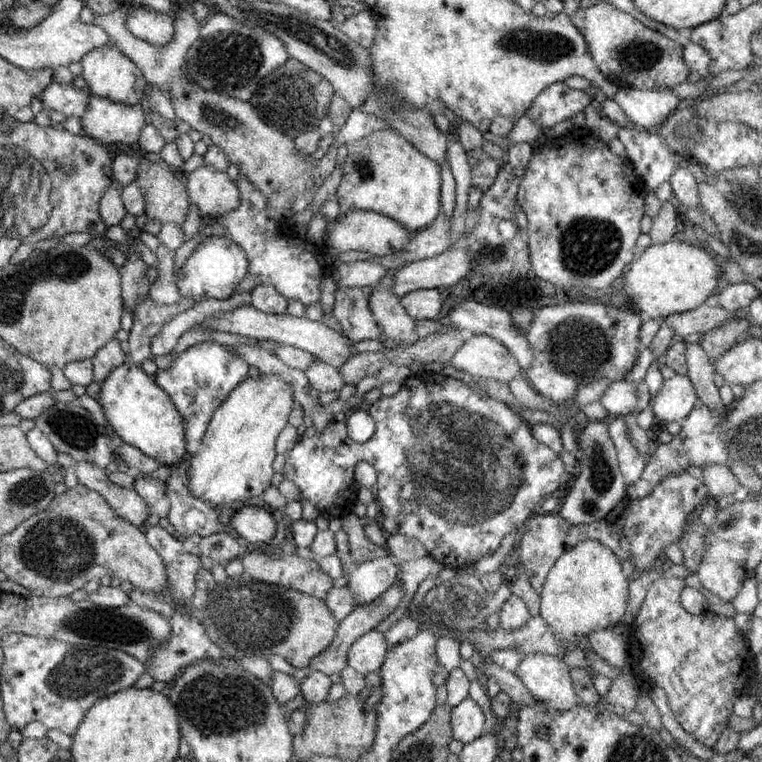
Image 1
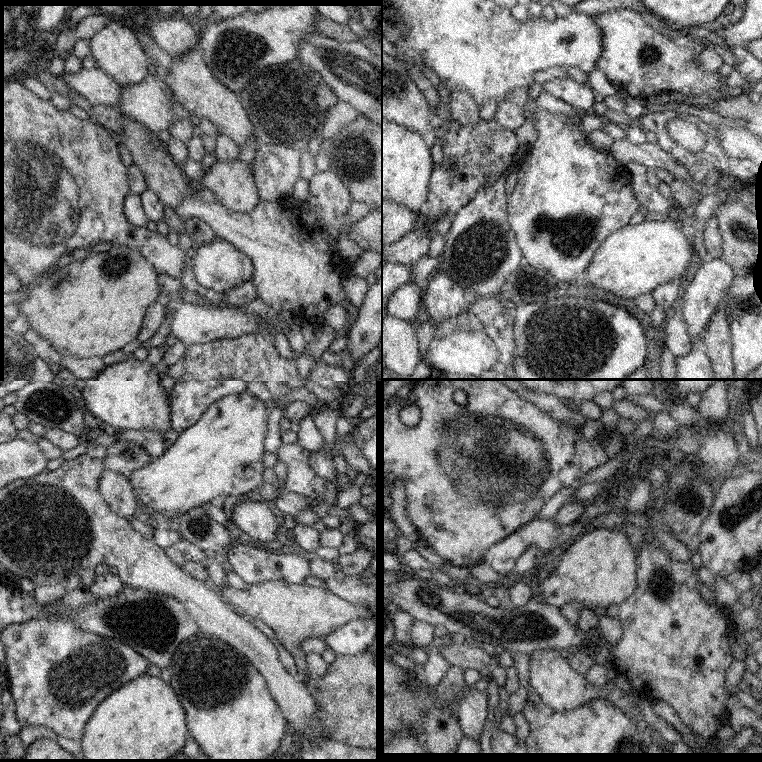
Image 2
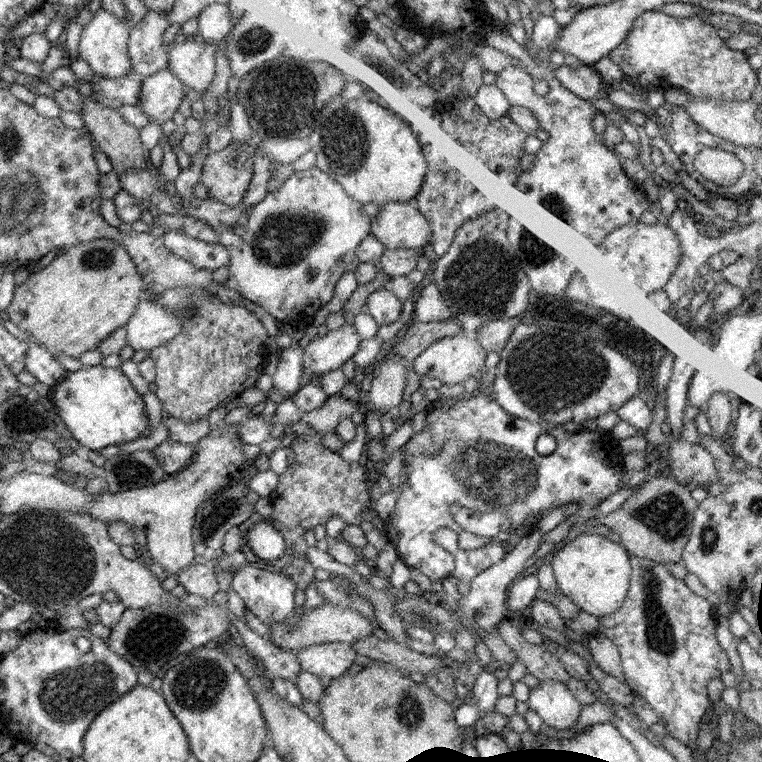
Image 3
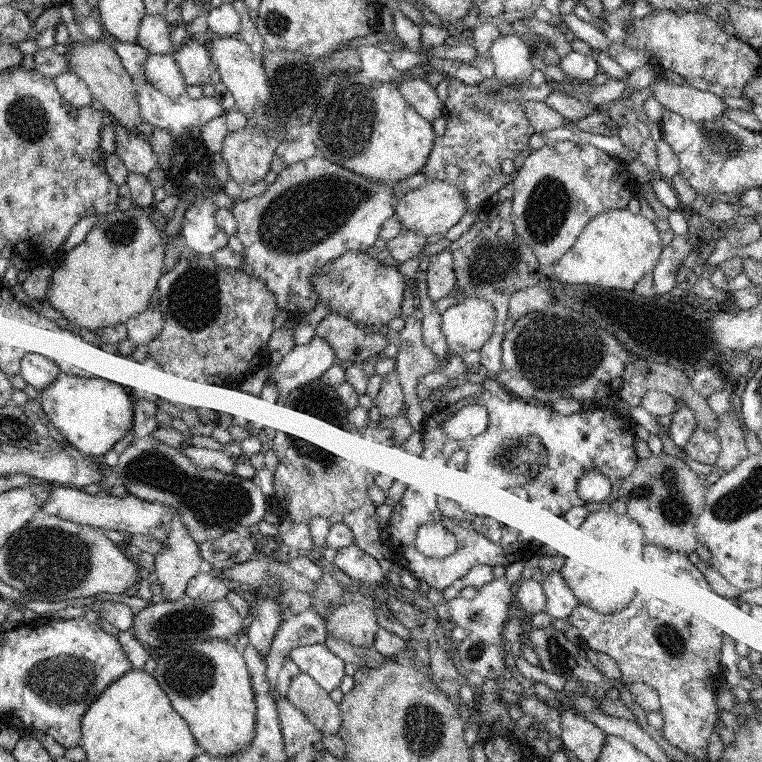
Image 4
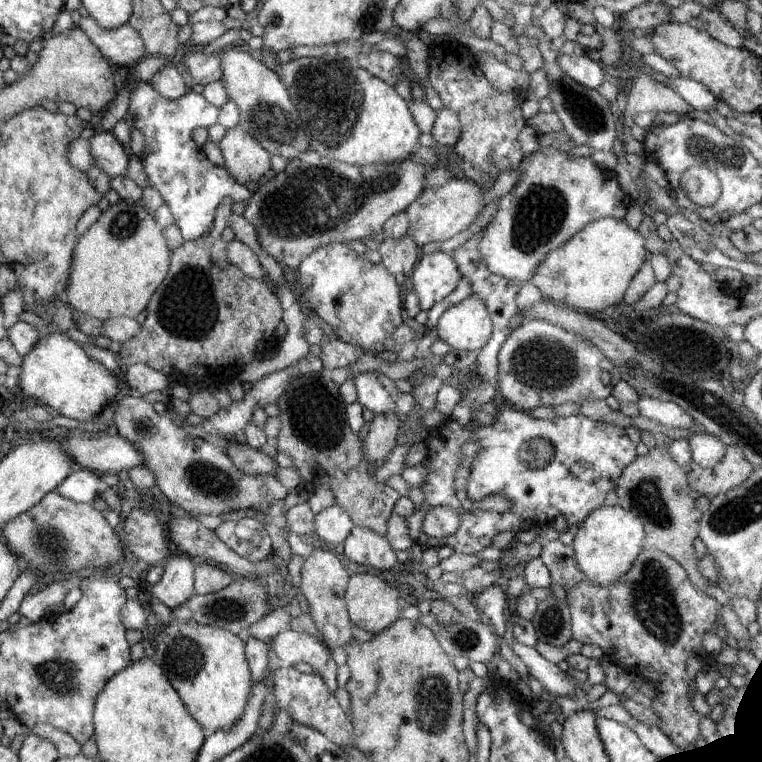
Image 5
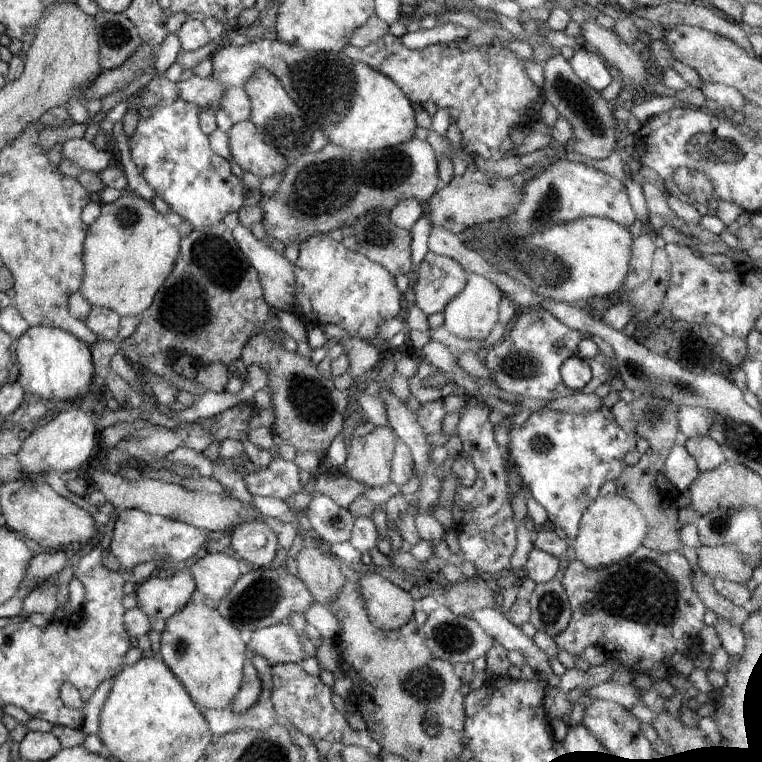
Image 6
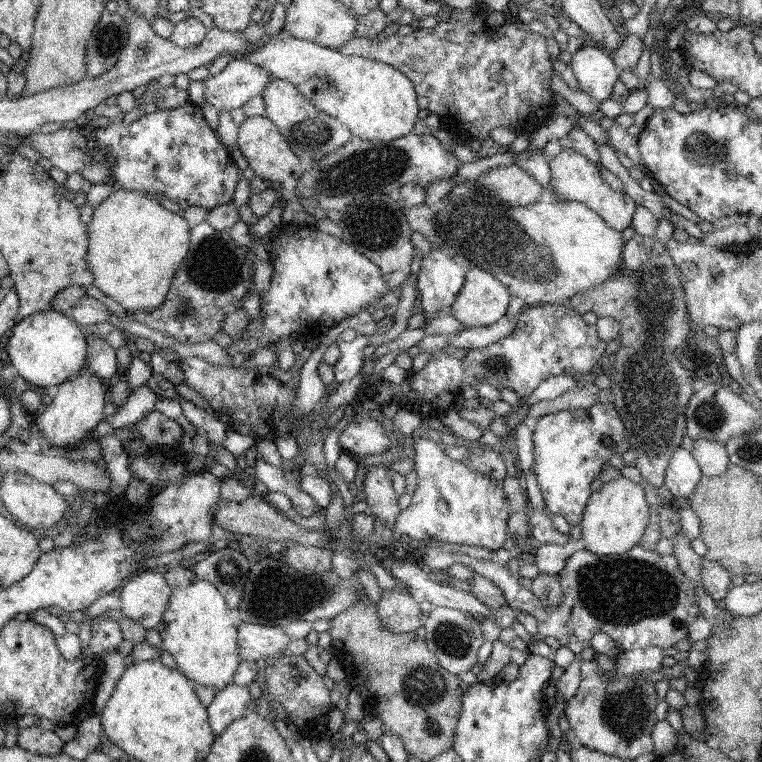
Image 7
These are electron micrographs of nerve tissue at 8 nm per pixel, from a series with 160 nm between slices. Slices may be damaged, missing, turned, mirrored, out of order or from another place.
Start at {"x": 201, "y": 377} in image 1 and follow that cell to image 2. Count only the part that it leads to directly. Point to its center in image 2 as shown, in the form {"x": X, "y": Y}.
{"x": 192, "y": 396}

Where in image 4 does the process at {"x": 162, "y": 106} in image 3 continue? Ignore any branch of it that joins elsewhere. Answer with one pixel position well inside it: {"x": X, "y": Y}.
{"x": 195, "y": 61}

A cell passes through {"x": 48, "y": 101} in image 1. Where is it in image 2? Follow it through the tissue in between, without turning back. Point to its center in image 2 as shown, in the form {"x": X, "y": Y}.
{"x": 99, "y": 88}

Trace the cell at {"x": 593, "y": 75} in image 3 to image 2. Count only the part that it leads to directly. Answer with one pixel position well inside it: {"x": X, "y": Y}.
{"x": 583, "y": 98}

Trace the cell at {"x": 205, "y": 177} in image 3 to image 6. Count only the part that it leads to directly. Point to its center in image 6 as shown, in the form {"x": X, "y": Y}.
{"x": 248, "y": 147}

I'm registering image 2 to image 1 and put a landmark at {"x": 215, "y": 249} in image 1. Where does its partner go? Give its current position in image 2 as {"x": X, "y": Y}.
{"x": 234, "y": 254}

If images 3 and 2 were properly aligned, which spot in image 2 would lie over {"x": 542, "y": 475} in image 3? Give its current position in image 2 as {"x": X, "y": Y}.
{"x": 561, "y": 459}

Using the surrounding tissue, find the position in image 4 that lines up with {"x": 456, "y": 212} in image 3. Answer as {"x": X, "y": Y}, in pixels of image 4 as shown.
{"x": 471, "y": 194}

